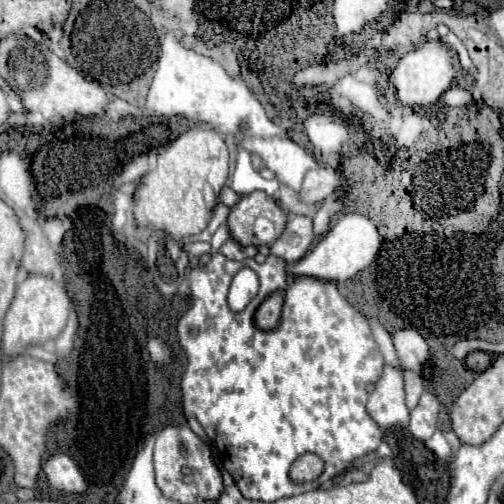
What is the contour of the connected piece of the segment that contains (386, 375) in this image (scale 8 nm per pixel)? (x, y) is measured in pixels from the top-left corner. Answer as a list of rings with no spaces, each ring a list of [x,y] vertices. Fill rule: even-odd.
[[[385,364],[381,378],[375,382],[375,390],[369,396],[367,412],[381,428],[409,424],[409,410],[405,406],[405,388],[401,370]]]

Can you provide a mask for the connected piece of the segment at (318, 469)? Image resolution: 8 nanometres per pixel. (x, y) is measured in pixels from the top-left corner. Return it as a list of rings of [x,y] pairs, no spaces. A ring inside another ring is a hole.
[[[303,454],[291,464],[289,476],[293,482],[303,484],[303,482],[315,480],[321,472],[323,472],[323,460],[315,454]]]

